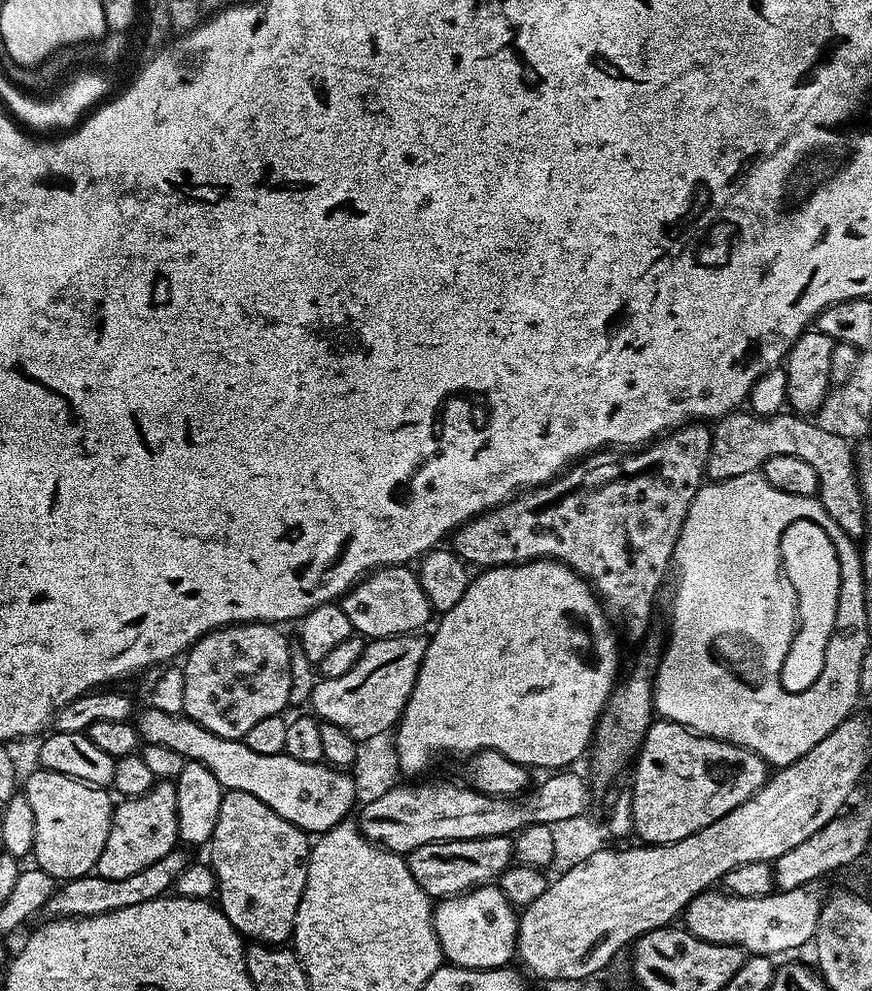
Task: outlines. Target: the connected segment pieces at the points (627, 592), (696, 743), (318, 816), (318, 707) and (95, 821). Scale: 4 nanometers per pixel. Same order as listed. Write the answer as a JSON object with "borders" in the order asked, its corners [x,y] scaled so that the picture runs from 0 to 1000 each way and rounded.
{"borders":[[[[790,426],[783,432],[776,432],[773,436],[767,436],[760,442],[753,442],[742,450],[733,454],[721,455],[712,458],[706,454],[689,454],[678,457],[664,466],[657,467],[646,478],[635,484],[620,488],[609,494],[597,495],[578,509],[572,509],[569,513],[561,513],[550,521],[542,521],[540,525],[533,527],[530,532],[523,534],[516,542],[517,556],[532,566],[533,570],[552,569],[552,574],[558,575],[570,571],[592,571],[597,567],[624,567],[633,566],[650,569],[662,582],[672,584],[679,588],[678,596],[686,602],[698,627],[703,631],[711,630],[710,637],[721,642],[725,646],[734,646],[743,638],[743,629],[748,626],[748,608],[752,605],[752,600],[757,597],[757,592],[761,589],[761,580],[767,577],[773,569],[775,560],[775,548],[780,542],[782,531],[787,527],[787,519],[791,515],[791,507],[796,507],[796,498],[800,498],[803,489],[808,487],[812,475],[812,463],[817,457],[817,432],[807,426]]],[[[760,725],[753,726],[751,729],[744,733],[741,738],[737,740],[739,748],[733,748],[732,751],[732,758],[728,760],[727,768],[729,767],[729,780],[726,781],[725,787],[726,791],[722,792],[722,798],[725,800],[725,820],[727,821],[727,840],[728,843],[732,845],[735,844],[735,849],[739,852],[767,852],[768,850],[778,850],[782,846],[787,846],[791,842],[796,842],[800,838],[805,838],[810,834],[814,834],[814,829],[823,829],[823,825],[828,825],[828,821],[837,821],[837,817],[842,817],[842,813],[851,813],[851,809],[856,809],[856,805],[860,805],[866,799],[869,798],[874,794],[877,789],[880,789],[881,784],[883,782],[883,772],[880,768],[875,767],[874,764],[869,762],[868,759],[861,759],[860,757],[856,757],[851,753],[846,753],[845,751],[839,751],[835,747],[820,747],[819,745],[814,745],[813,743],[805,743],[802,742],[790,736],[783,735],[781,731],[775,731],[772,727],[763,727]]],[[[172,712],[156,728],[156,736],[164,750],[195,755],[216,765],[214,768],[234,772],[244,779],[257,797],[291,801],[291,805],[310,813],[314,821],[328,825],[328,829],[342,834],[347,840],[366,842],[378,839],[400,826],[399,818],[404,811],[409,810],[407,789],[398,778],[372,769],[346,769],[326,759],[291,761],[279,747],[243,741],[210,720],[197,721]]],[[[482,640],[444,642],[419,649],[417,658],[392,684],[368,685],[362,689],[357,717],[368,728],[390,734],[409,749],[429,741],[448,740],[459,729],[486,667],[489,646],[484,643]]],[[[41,777],[29,791],[26,788],[25,800],[33,807],[34,816],[39,821],[39,848],[36,863],[39,867],[41,866],[40,875],[53,878],[53,882],[57,882],[65,890],[100,884],[109,877],[124,845],[124,835],[128,831],[131,818],[131,807],[119,799],[123,798],[118,794],[94,791],[89,787],[54,777]]]]}

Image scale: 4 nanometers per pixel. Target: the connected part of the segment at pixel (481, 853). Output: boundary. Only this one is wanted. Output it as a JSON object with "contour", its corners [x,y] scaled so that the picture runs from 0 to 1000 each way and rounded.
{"contour":[[[568,844],[567,846],[544,846],[542,848],[513,848],[511,850],[493,850],[489,854],[479,854],[479,858],[467,861],[466,867],[470,882],[475,882],[475,890],[479,890],[479,894],[484,894],[484,898],[491,904],[497,906],[513,906],[516,904],[528,904],[532,900],[540,900],[544,896],[553,896],[563,893],[565,890],[572,889],[573,883],[578,881],[588,871],[588,845],[587,844]]]}

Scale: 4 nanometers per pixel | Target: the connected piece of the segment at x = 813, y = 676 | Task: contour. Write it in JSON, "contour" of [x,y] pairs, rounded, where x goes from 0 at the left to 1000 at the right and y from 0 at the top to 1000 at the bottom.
{"contour":[[[915,521],[911,525],[904,525],[904,529],[899,531],[899,563],[901,563],[901,571],[904,577],[917,597],[917,618],[920,618],[920,636],[906,656],[906,662],[901,666],[899,672],[899,690],[906,702],[915,702],[915,700],[924,700],[929,696],[936,696],[933,692],[940,688],[940,684],[945,682],[947,674],[950,674],[950,664],[952,664],[952,654],[956,648],[956,642],[961,642],[961,618],[966,614],[966,563],[963,563],[963,555],[956,547],[956,541],[952,539],[952,535],[945,531],[945,527],[938,527],[933,523],[927,521]]]}

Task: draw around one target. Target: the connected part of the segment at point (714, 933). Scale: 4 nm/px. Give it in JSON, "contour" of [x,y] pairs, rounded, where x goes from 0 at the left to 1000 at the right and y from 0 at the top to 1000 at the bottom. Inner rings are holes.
{"contour":[[[931,888],[917,896],[900,900],[890,898],[884,904],[869,906],[846,906],[829,898],[811,898],[790,910],[782,921],[782,928],[786,928],[788,939],[810,951],[844,953],[864,965],[890,967],[893,961],[917,957],[935,946],[947,907],[947,900],[940,894],[940,888]]]}

